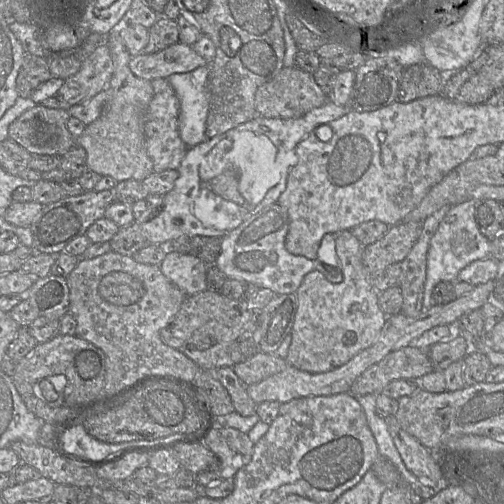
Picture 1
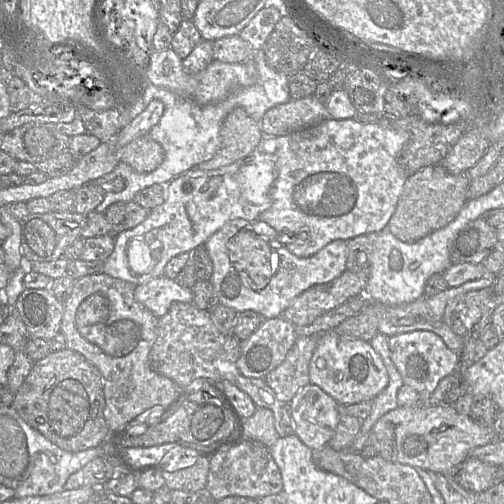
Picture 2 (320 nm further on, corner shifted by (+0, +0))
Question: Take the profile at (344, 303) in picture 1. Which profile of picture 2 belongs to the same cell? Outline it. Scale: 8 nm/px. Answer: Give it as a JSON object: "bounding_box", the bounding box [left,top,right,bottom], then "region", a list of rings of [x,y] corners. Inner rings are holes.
{"bounding_box":[309,331,389,406],"region":[[[334,331],[312,335],[319,335],[319,340],[309,363],[310,383],[320,387],[340,406],[372,401],[386,388],[389,382],[387,369],[369,342],[346,338]]]}

